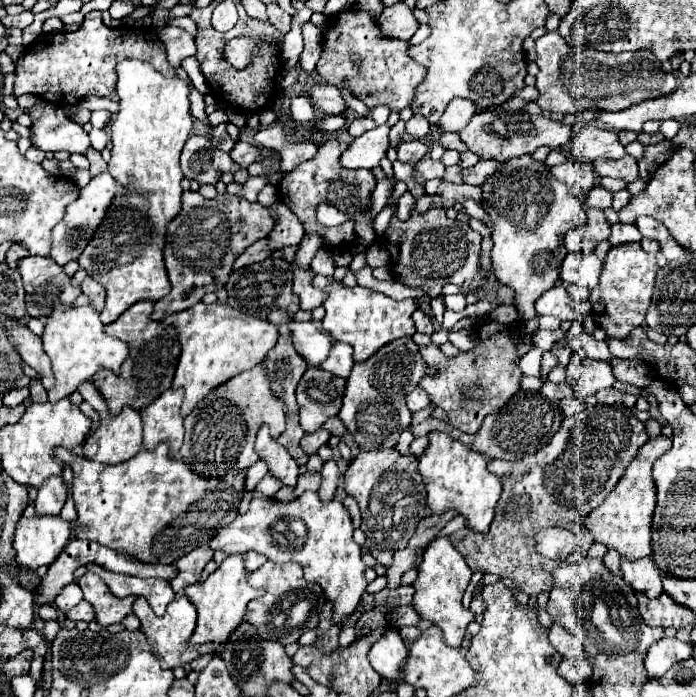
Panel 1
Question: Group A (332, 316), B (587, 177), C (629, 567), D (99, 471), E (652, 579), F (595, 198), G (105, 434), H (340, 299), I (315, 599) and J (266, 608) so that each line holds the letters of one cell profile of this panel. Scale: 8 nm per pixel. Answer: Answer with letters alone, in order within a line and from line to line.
A H
B
C E
D
F
G
I J

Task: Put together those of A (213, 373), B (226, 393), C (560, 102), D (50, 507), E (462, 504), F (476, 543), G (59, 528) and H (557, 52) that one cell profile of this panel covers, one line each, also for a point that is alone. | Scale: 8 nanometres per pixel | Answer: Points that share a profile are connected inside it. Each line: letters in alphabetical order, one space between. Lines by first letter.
A
B
C H
D
E
F
G

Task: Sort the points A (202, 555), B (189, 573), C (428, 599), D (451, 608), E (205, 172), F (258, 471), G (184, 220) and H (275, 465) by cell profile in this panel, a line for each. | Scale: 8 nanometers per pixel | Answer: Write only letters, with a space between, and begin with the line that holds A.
A B
C D
E
F
G
H

